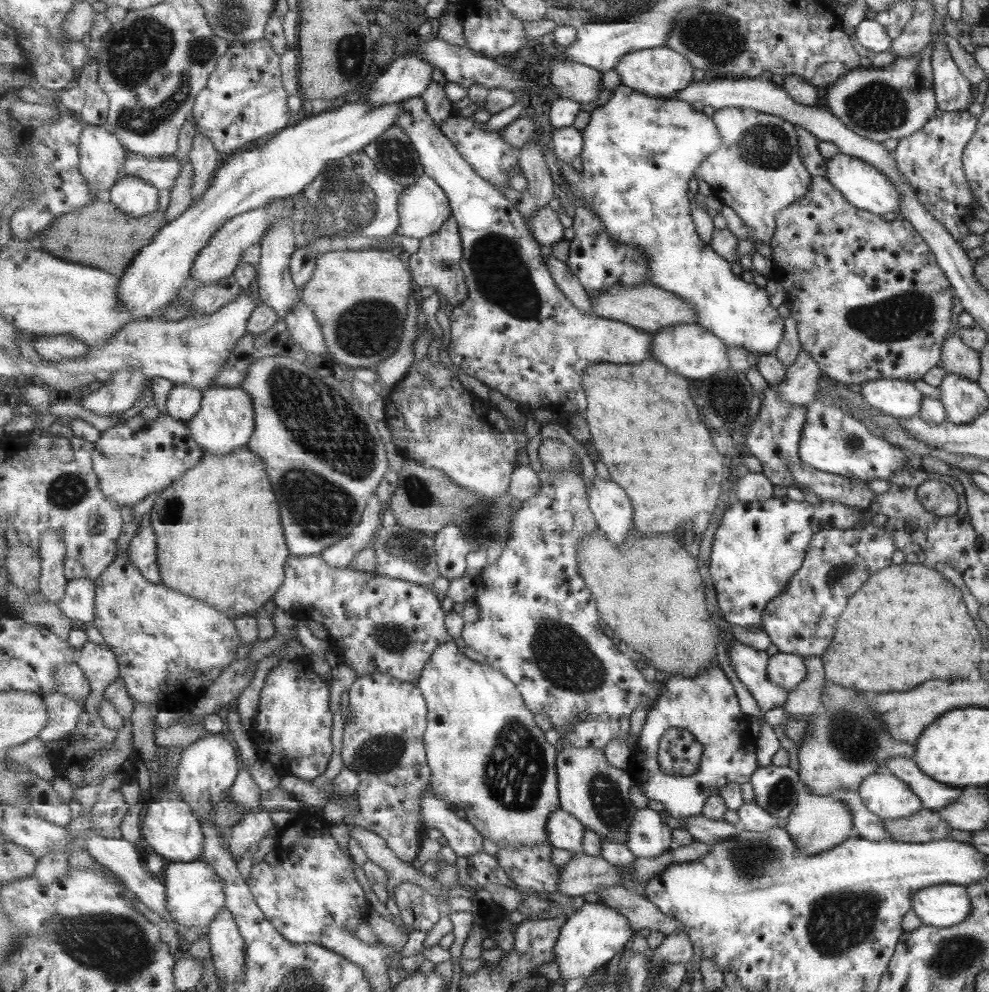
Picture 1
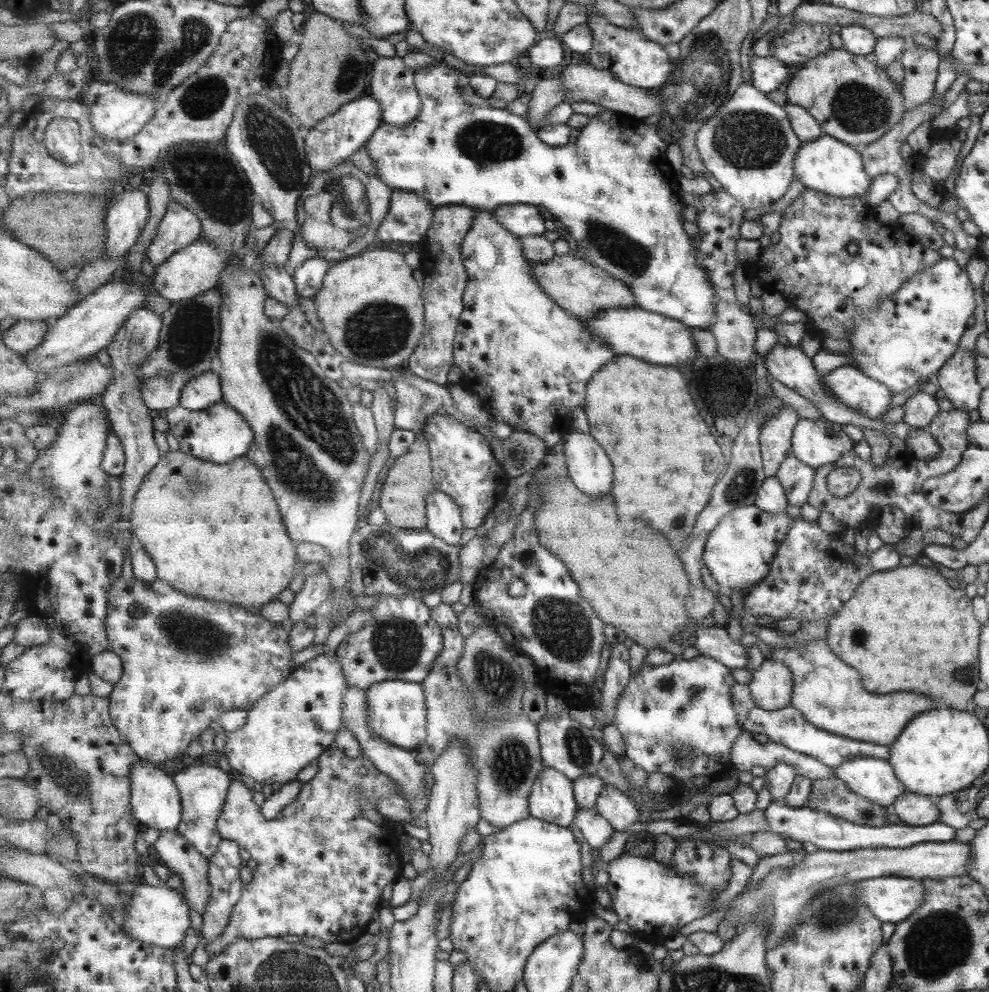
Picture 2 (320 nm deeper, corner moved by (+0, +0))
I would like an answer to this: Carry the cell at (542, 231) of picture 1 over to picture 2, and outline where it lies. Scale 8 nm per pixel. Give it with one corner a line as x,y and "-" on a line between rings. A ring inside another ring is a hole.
509,204
507,206
501,206
493,210
493,212
497,221
500,221
505,228
508,228
517,237
544,235
545,231
547,231
545,220
548,215
541,216
541,212
539,212
539,208
537,208
537,206
529,204

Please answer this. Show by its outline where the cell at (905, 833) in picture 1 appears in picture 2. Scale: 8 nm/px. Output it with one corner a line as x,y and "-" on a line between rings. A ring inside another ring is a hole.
835,777
812,780
805,806
855,825
879,827
887,824
884,821
883,807
851,792
842,780

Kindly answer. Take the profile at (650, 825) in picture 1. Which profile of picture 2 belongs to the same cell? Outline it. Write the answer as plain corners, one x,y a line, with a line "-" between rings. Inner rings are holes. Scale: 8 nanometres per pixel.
612,785
603,787
595,808
611,823
613,829
620,833
627,832
627,826
640,822
640,811
634,800

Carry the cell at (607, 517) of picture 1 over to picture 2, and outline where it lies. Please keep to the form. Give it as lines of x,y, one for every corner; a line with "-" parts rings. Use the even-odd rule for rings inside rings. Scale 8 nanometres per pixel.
573,430
564,436
561,445
569,474
586,495
598,497
611,492
613,464
594,436

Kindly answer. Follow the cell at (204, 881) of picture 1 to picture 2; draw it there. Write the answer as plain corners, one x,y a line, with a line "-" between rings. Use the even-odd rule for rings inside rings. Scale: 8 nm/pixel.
138,882
132,893
132,899
124,912
124,931
135,940
145,944
153,944
164,949
180,948
183,945
188,930
191,929
189,904
185,897
164,886
155,887

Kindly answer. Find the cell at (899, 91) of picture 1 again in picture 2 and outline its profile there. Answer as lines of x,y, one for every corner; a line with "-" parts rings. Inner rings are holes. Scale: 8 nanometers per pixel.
829,48
825,54
795,67
785,96
786,103
803,108
818,122
822,134
856,149
891,131
905,112
901,86
891,82
873,61
845,49

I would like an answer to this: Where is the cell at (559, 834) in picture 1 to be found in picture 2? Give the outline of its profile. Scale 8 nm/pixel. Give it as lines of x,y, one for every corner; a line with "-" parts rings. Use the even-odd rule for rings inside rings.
546,766
530,796
532,816
569,828
574,824
578,808
574,782
565,773

